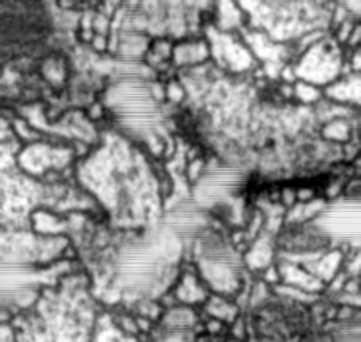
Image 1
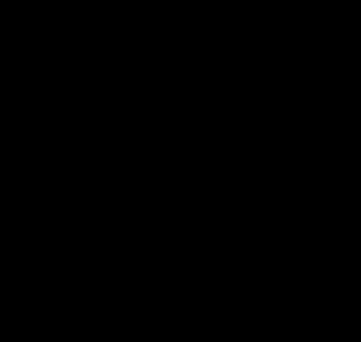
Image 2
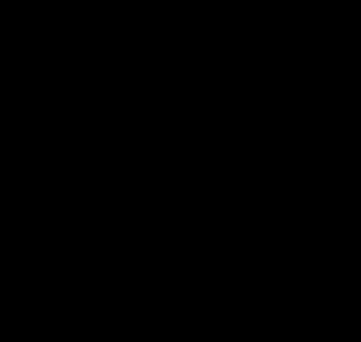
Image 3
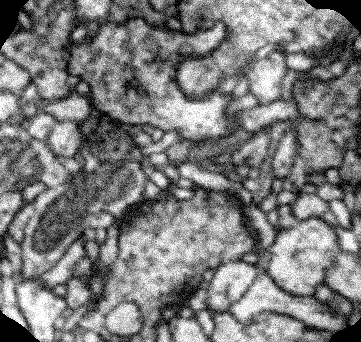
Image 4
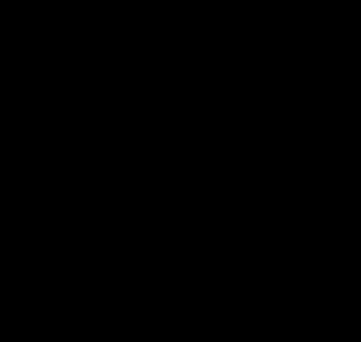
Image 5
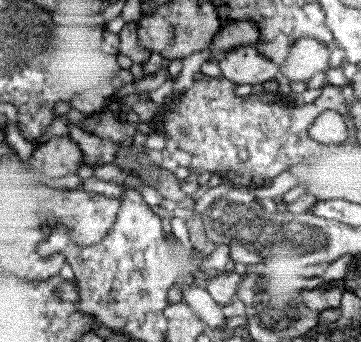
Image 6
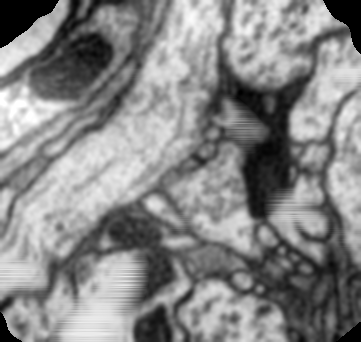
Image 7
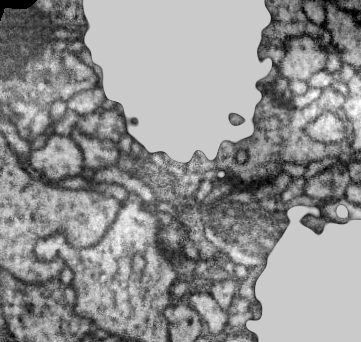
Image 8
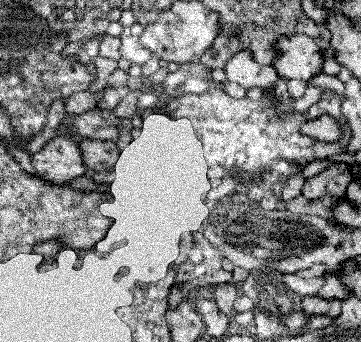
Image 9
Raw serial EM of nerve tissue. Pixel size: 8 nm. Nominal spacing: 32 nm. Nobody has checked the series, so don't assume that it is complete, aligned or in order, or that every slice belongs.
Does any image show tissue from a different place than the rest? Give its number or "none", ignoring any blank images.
7

